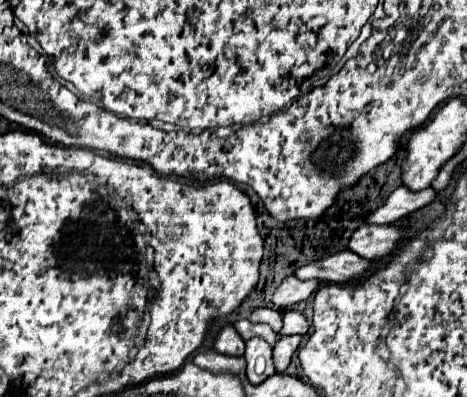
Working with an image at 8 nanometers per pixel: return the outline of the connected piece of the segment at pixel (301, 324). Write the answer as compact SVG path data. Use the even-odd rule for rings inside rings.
M287 310L283 314L283 328L281 328L281 336L293 336L293 334L307 334L309 324L305 320L305 316L297 310Z

